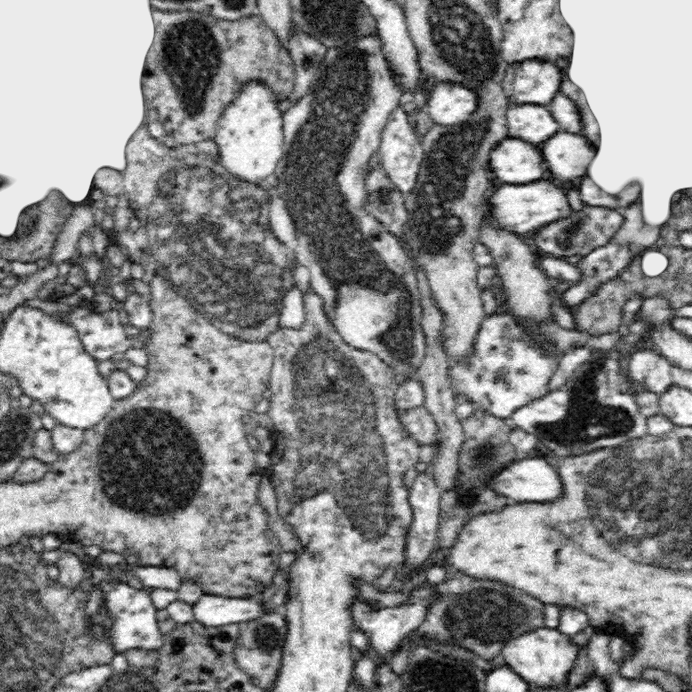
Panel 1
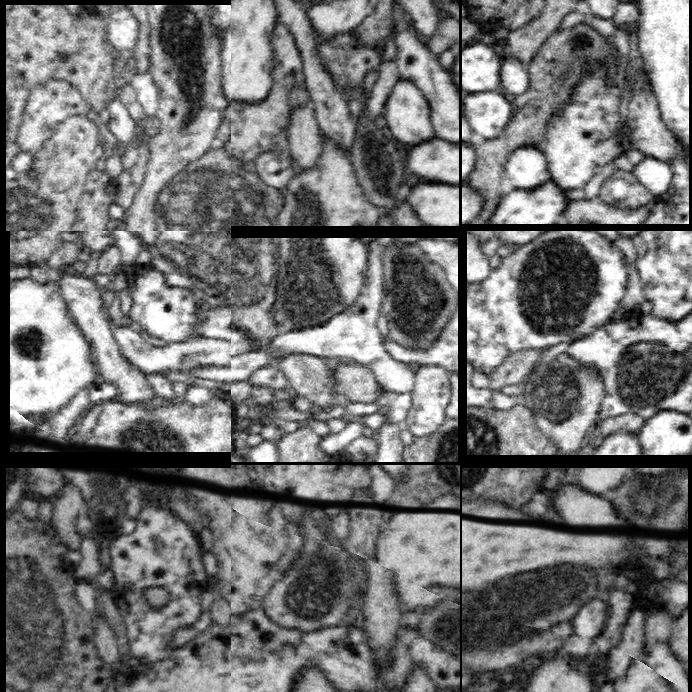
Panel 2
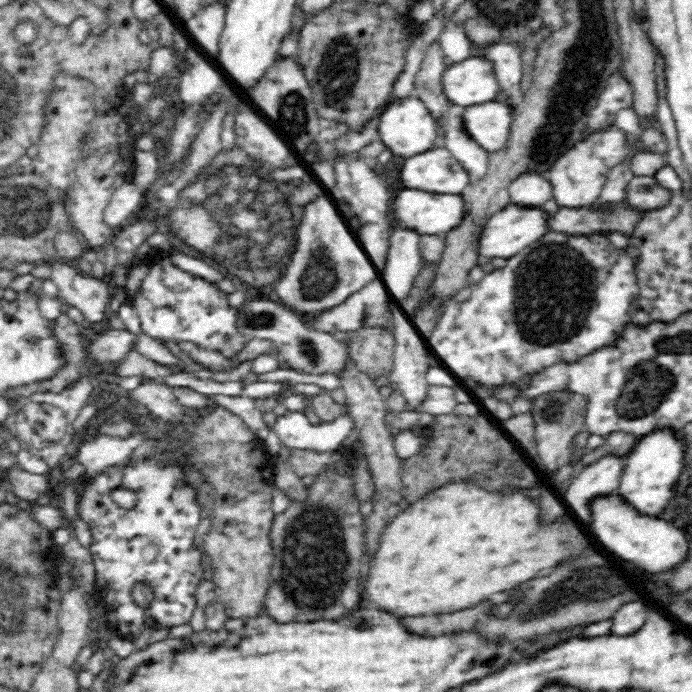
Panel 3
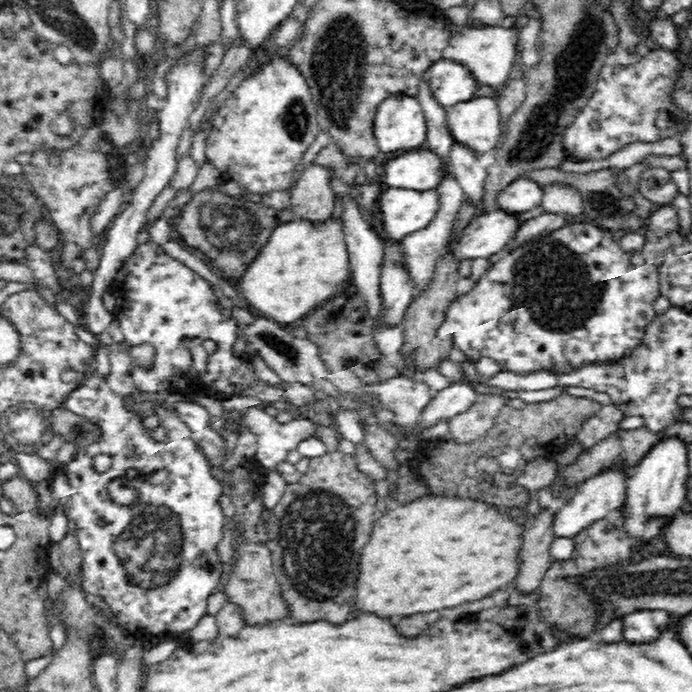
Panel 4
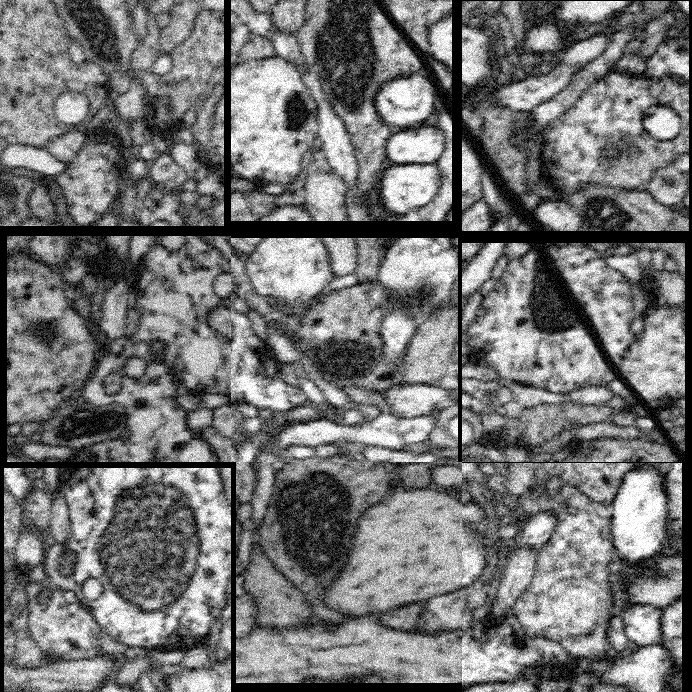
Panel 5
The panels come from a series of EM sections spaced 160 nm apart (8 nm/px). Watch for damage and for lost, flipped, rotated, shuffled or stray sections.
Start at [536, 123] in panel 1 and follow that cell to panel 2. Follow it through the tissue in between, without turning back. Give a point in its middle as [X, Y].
[488, 113]

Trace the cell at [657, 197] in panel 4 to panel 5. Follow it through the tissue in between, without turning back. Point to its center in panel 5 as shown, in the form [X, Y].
[669, 186]

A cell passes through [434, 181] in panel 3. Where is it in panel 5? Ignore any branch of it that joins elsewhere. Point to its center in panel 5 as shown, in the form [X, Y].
[421, 146]

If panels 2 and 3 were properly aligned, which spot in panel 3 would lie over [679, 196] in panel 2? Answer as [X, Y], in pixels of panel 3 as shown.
[689, 204]

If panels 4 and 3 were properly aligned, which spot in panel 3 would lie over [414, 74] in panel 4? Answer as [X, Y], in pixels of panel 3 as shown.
[416, 77]

